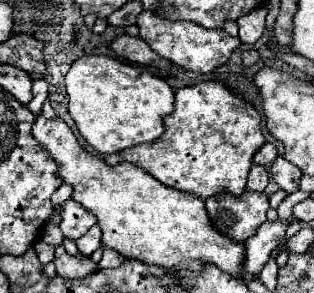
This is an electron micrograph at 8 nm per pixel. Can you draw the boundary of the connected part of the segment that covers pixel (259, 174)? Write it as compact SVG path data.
M252 166L250 174L248 174L248 190L252 192L264 192L268 184L268 170L264 166Z

